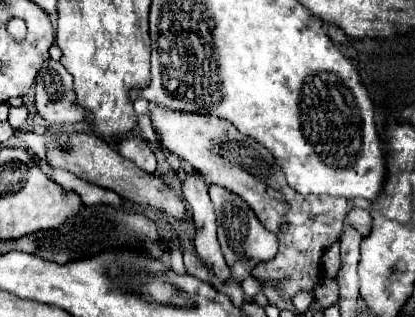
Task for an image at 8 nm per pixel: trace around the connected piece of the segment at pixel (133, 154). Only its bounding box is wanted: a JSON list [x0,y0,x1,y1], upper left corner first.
[119,136,157,174]

